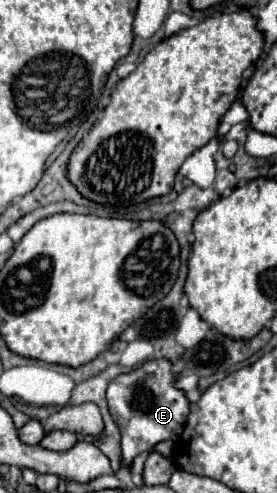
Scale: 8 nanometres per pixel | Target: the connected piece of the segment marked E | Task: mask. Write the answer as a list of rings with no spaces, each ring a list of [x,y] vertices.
[[[158,358],[142,364],[140,368],[120,374],[108,386],[108,408],[112,418],[122,430],[122,460],[130,466],[132,458],[156,446],[162,440],[176,440],[184,432],[190,402],[186,394],[176,388],[176,374],[168,358]]]

